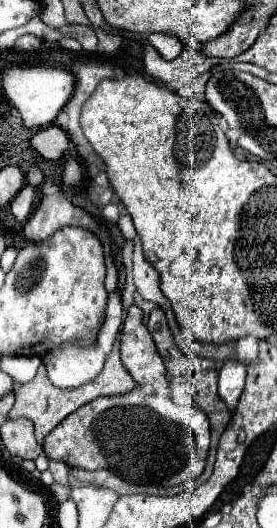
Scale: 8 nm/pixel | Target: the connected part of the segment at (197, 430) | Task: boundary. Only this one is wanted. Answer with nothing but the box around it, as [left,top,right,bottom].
[44,305,210,485]

